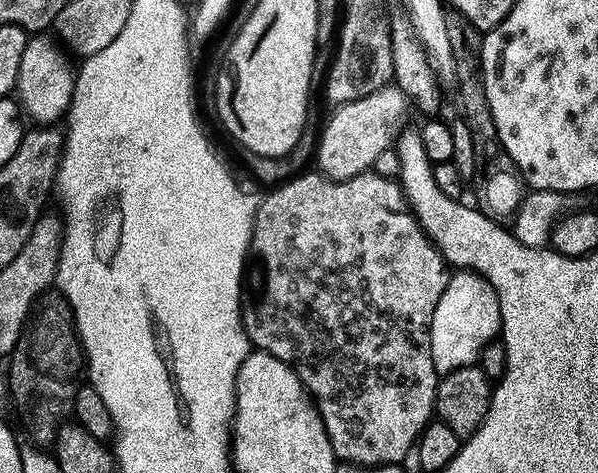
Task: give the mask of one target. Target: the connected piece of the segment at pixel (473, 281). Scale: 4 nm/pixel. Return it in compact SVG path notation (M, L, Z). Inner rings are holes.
M457 271L452 274L439 299L435 303L435 315L431 315L431 359L438 374L444 375L459 367L474 364L486 345L501 332L499 299L479 273Z

